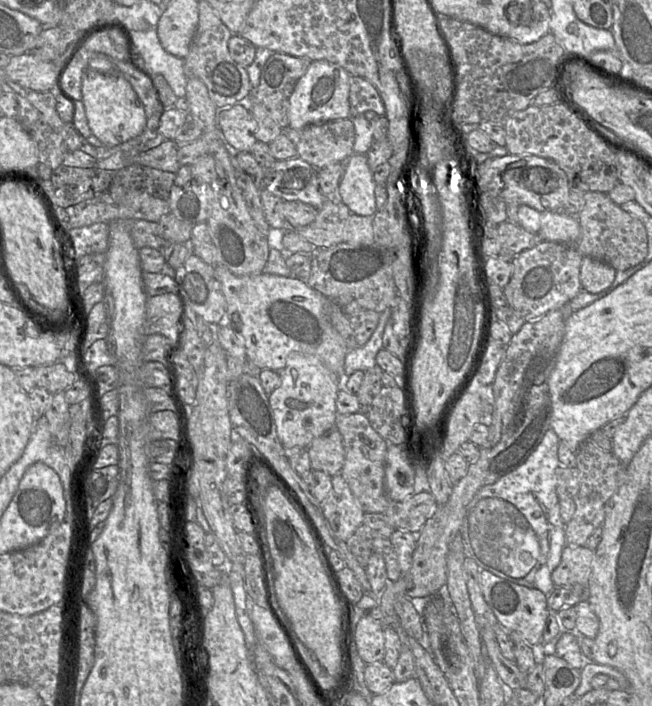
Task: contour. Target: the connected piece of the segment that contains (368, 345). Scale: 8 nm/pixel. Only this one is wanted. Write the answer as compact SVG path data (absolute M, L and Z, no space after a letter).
M387 308L380 315L377 328L370 339L363 345L349 350L344 361L344 374L354 371L366 371L376 366L376 355L383 349L383 333L391 315L391 308Z

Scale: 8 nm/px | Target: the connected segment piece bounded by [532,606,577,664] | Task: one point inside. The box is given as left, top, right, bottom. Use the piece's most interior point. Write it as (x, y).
(564, 620)

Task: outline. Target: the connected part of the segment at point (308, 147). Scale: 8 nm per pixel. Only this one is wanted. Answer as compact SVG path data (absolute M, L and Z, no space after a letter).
M351 118L321 122L300 129L286 128L284 133L295 145L298 157L316 169L335 163L346 163L353 153L355 128Z

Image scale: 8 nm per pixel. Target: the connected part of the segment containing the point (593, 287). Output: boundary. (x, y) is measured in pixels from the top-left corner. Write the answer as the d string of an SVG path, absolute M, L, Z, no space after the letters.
M583 257L580 268L580 282L583 290L598 294L610 289L615 280L616 270L608 264Z

